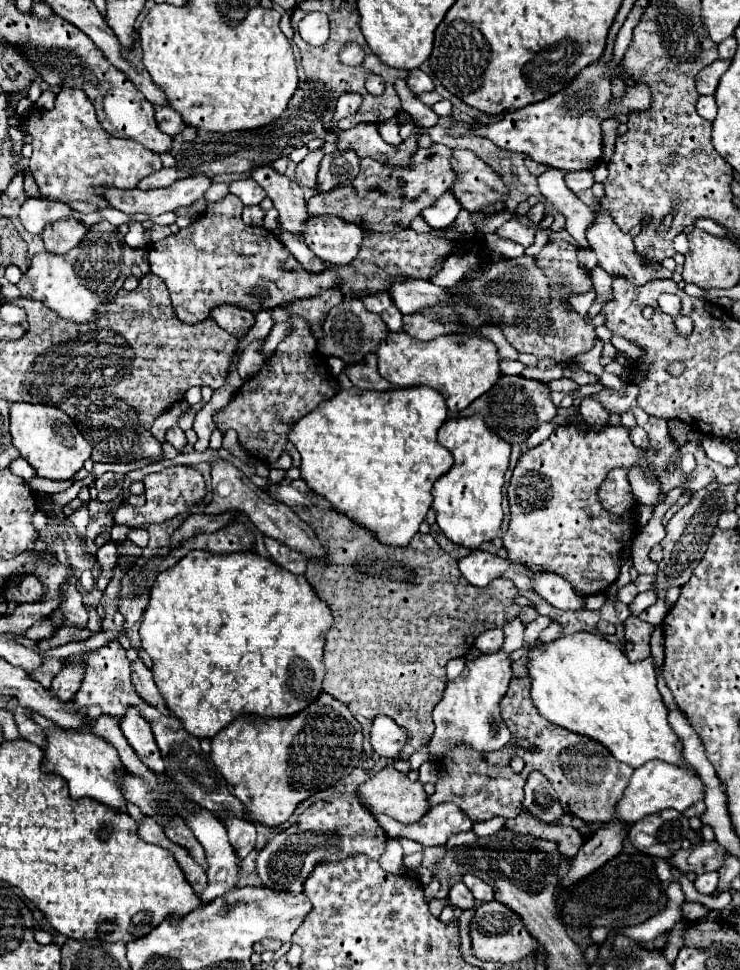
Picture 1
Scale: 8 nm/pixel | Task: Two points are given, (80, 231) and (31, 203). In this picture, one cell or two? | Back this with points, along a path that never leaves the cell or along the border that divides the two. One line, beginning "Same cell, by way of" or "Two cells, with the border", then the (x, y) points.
Two cells, with the border (41, 235), (43, 233), (43, 230), (48, 225), (51, 225), (56, 221), (60, 221), (60, 219), (72, 218)

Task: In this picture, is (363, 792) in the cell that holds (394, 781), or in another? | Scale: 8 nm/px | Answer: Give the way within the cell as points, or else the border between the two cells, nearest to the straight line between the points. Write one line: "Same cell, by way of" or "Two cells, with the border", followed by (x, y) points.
Same cell, by way of (379, 789)

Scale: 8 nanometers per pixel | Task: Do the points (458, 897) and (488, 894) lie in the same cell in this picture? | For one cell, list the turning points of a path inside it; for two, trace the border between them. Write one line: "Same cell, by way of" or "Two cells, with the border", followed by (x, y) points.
Two cells, with the border (463, 881), (478, 903)

